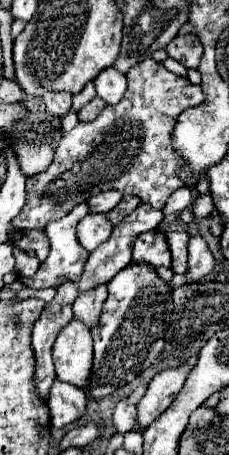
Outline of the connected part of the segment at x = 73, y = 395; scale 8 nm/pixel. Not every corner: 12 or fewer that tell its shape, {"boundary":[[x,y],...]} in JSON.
{"boundary":[[55,379],[51,427],[63,429],[85,415],[85,391]]}

